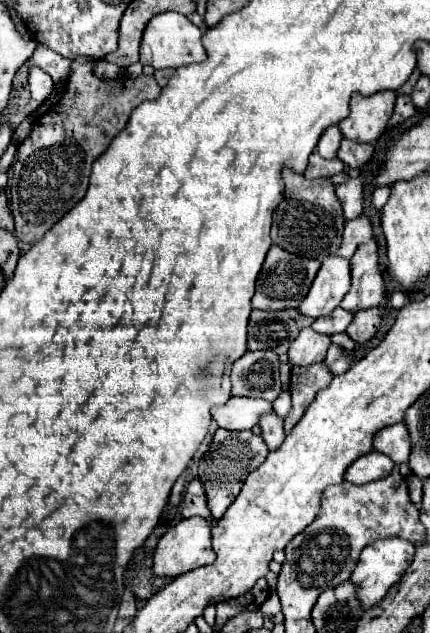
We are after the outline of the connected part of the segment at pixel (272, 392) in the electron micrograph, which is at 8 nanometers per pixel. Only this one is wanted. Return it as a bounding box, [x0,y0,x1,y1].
[232,352,280,402]

